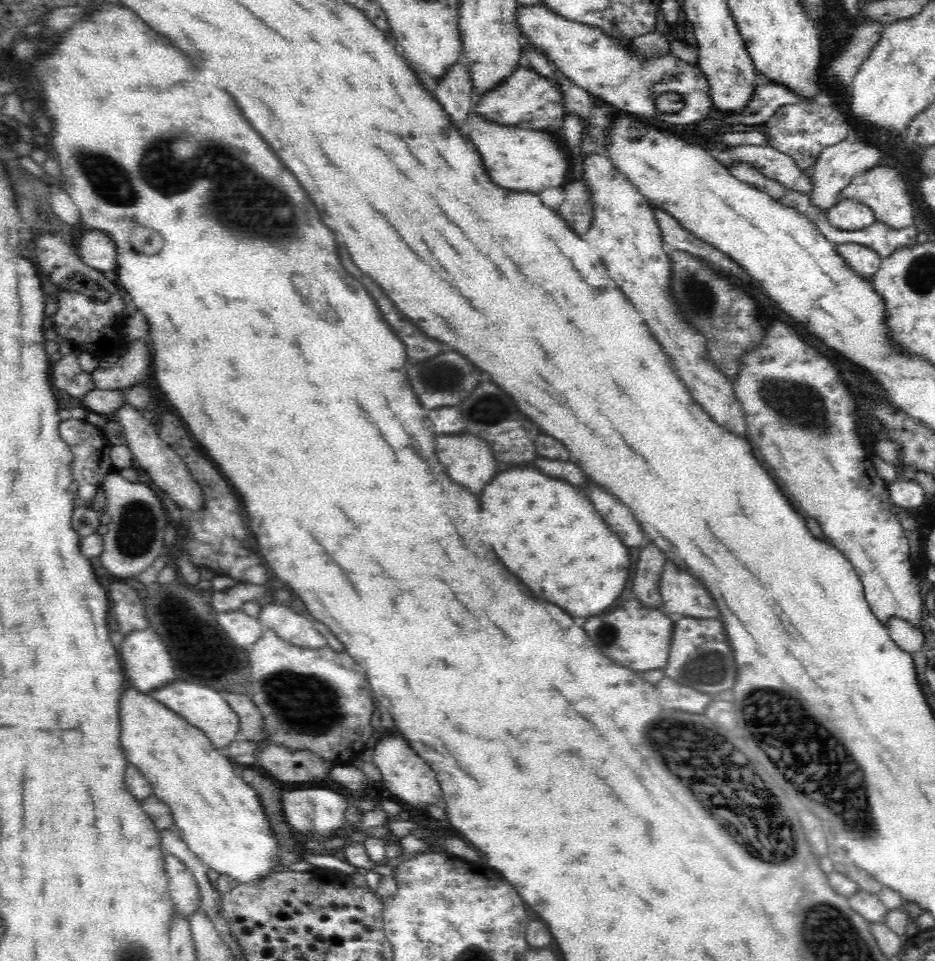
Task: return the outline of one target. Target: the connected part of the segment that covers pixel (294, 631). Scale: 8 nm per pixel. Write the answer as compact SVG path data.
M282 604L262 607L259 613L260 624L264 629L272 629L282 641L302 648L324 648L326 638L314 630L314 626L300 614L292 612Z

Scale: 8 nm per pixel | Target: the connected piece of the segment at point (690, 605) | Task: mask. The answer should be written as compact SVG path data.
M672 562L663 568L664 572L659 578L659 593L666 610L690 618L718 618L714 600L694 576L682 572Z

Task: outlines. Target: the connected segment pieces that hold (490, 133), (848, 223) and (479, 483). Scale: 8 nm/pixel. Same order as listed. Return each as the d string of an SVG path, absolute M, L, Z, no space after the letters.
M474 110L467 115L466 126L468 124L472 128L472 142L478 146L484 166L486 166L486 170L490 170L490 178L494 178L494 184L498 184L502 188L530 190L530 192L540 192L550 187L564 187L566 176L569 176L570 154L558 135L554 135L549 130L526 130L518 128L518 126L490 122Z
M844 199L826 210L828 220L836 229L860 230L874 224L875 214L869 206L858 200Z
M440 434L436 438L436 456L448 476L468 488L482 490L496 476L496 462L491 448L480 438L468 434Z

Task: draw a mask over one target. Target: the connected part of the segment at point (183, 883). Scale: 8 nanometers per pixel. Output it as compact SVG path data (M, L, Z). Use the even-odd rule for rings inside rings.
M172 855L165 856L165 872L175 916L188 920L200 910L200 891L193 873Z

